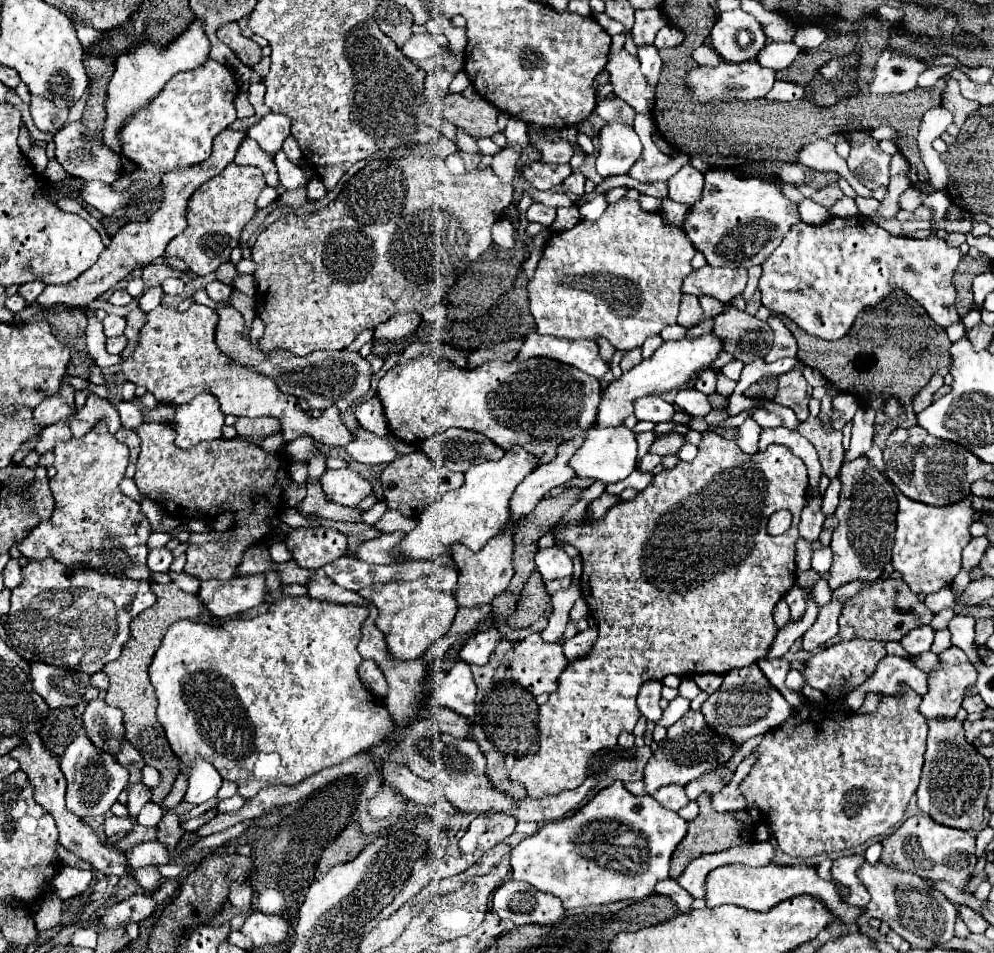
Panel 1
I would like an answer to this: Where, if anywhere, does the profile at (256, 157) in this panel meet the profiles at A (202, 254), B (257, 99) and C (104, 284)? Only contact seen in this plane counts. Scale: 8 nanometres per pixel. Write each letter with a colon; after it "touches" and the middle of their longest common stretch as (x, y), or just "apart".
A: touches (254, 166)
B: apart
C: touches (238, 147)

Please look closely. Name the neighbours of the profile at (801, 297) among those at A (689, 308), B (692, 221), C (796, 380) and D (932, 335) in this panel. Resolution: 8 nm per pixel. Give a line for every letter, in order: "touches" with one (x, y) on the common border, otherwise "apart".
A: apart
B: touches (780, 243)
C: apart
D: touches (860, 313)

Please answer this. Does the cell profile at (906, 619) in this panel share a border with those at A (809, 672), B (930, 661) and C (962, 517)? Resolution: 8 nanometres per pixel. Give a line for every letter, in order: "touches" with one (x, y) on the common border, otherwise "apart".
A: touches (862, 637)
B: apart
C: touches (909, 586)

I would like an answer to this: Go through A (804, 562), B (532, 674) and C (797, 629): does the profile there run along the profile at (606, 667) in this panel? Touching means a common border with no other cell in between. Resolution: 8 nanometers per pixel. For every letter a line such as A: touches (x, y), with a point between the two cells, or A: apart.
A: touches (794, 555)
B: touches (558, 677)
C: touches (770, 644)

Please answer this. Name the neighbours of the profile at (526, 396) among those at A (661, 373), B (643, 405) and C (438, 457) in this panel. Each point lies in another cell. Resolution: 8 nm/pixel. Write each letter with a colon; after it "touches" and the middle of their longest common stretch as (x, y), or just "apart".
A: touches (598, 407)
B: apart
C: touches (473, 431)

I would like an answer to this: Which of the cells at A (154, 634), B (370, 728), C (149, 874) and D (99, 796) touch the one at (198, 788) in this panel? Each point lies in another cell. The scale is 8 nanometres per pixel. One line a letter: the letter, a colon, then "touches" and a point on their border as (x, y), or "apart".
A: touches (177, 765)
B: touches (207, 761)
C: apart
D: apart

